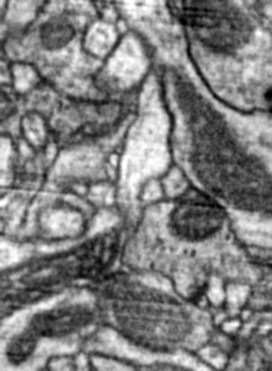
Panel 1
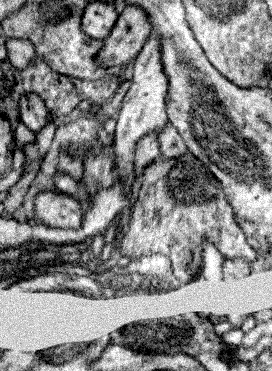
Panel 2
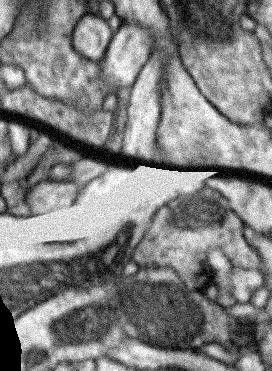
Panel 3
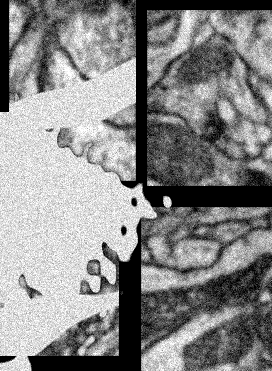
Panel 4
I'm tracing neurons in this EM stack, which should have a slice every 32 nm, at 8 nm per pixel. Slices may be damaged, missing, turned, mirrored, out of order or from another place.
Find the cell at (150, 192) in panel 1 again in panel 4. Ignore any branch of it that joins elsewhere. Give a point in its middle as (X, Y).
(157, 33)

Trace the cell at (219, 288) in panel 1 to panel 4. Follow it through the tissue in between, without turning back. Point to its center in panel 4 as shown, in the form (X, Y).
(227, 116)

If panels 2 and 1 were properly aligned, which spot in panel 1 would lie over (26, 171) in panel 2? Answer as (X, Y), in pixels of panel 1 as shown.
(28, 187)

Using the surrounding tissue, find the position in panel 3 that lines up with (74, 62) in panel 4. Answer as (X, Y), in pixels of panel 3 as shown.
(198, 85)

